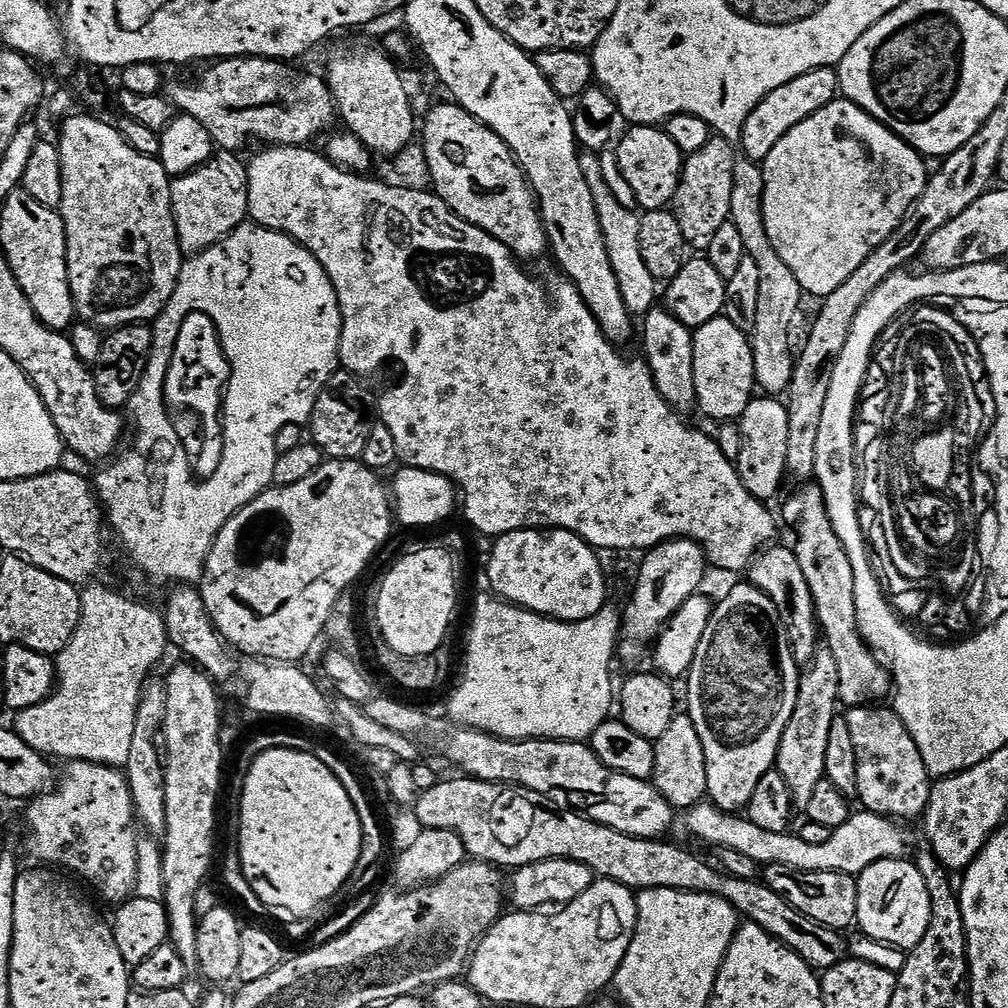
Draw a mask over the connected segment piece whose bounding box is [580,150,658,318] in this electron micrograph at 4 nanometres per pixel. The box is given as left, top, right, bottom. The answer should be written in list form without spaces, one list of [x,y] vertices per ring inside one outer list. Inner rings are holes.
[[[587,150],[580,152],[582,174],[586,178],[586,186],[590,186],[592,201],[598,214],[598,222],[602,226],[602,238],[606,242],[606,254],[610,254],[610,266],[614,266],[614,274],[618,278],[618,286],[622,290],[622,298],[633,317],[640,318],[652,311],[656,300],[658,281],[651,276],[642,260],[639,246],[640,216],[632,213],[618,197],[612,193],[604,172],[600,169],[601,157]]]

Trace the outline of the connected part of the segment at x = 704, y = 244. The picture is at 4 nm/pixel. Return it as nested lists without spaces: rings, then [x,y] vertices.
[[[713,138],[706,142],[706,146],[702,146],[702,150],[687,153],[676,191],[674,213],[684,235],[684,243],[689,249],[707,249],[714,234],[730,220],[734,178],[738,174],[735,151],[737,149],[729,141]]]

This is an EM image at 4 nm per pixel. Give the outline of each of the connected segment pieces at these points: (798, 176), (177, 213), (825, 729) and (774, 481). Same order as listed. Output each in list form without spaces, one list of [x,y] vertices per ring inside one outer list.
[[[837,98],[818,114],[798,122],[762,162],[764,173],[764,221],[770,246],[790,266],[794,278],[809,296],[834,294],[866,258],[900,227],[908,211],[924,192],[930,177],[925,157],[895,136],[882,122],[866,114],[850,100]]]
[[[221,151],[198,170],[172,180],[172,217],[178,230],[180,250],[185,257],[191,258],[210,250],[218,242],[222,242],[235,228],[249,219],[248,214],[248,170],[245,161],[239,155]]]
[[[822,646],[812,663],[803,669],[798,686],[798,702],[786,726],[786,734],[782,734],[776,755],[775,771],[786,778],[792,803],[797,809],[807,810],[814,797],[814,790],[826,780],[826,745],[830,742],[830,728],[838,718],[839,712],[836,711],[841,711],[841,708],[838,665],[834,662],[834,654]]]
[[[764,394],[753,398],[738,421],[740,427],[740,453],[734,456],[736,473],[742,478],[746,490],[756,500],[768,502],[768,499],[786,480],[786,442],[790,442],[790,418],[788,405],[783,399]]]

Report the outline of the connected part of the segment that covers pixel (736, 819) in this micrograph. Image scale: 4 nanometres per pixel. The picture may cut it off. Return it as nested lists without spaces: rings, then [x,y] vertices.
[[[701,802],[694,807],[687,809],[684,824],[688,827],[688,832],[696,840],[701,840],[704,844],[709,844],[713,850],[725,848],[726,850],[739,850],[741,854],[746,854],[754,858],[761,866],[777,864],[793,868],[799,872],[844,872],[847,876],[859,877],[870,866],[874,866],[883,860],[899,860],[905,855],[904,852],[904,832],[903,827],[898,826],[897,821],[888,819],[887,816],[879,816],[867,810],[853,811],[847,822],[835,828],[829,835],[826,842],[806,842],[799,834],[787,832],[767,832],[762,830],[762,826],[754,826],[754,822],[740,814],[724,812],[711,802]]]

